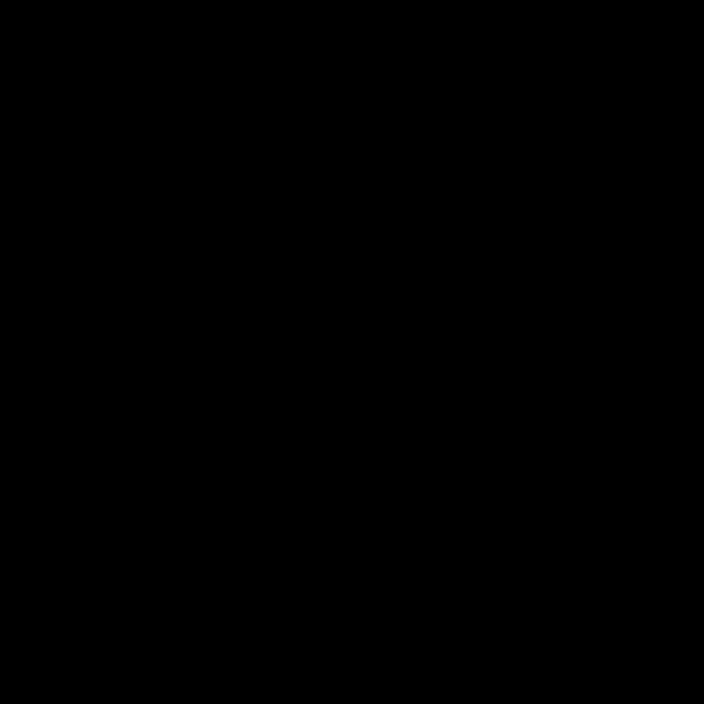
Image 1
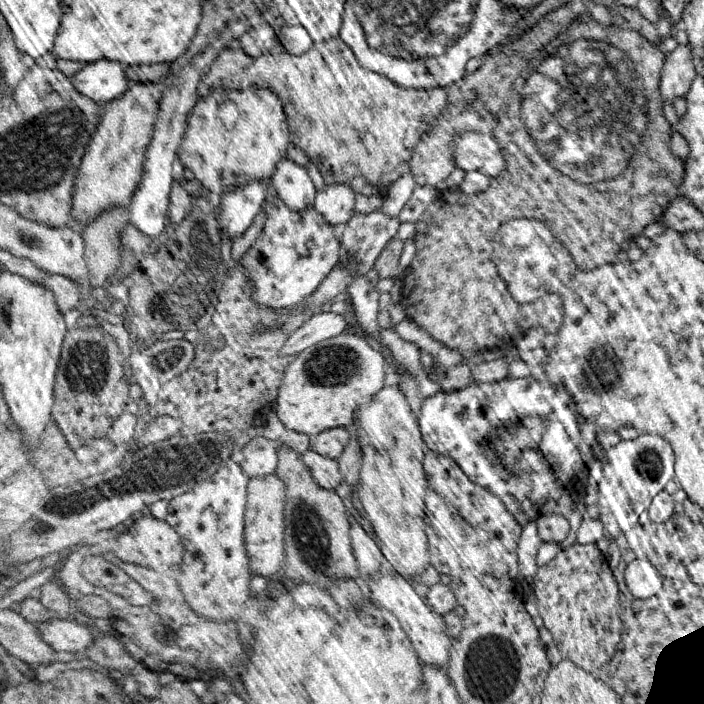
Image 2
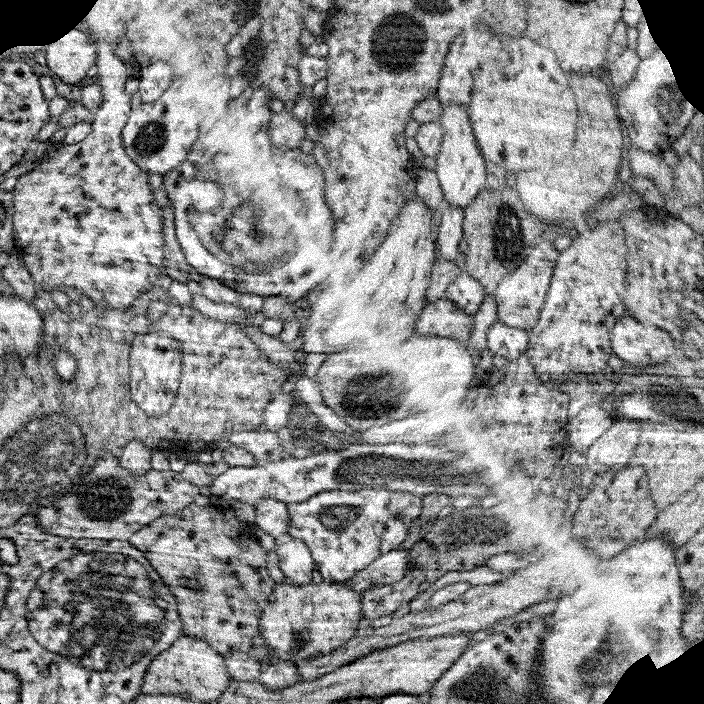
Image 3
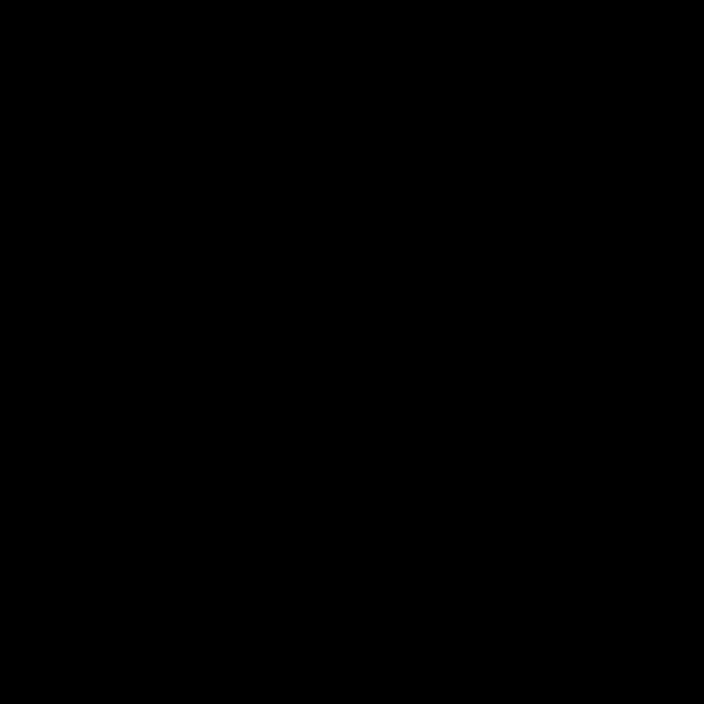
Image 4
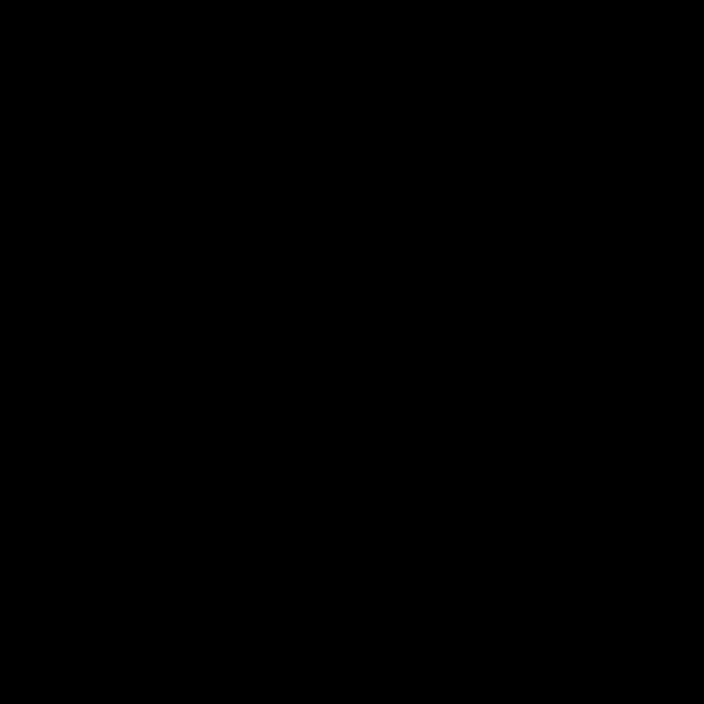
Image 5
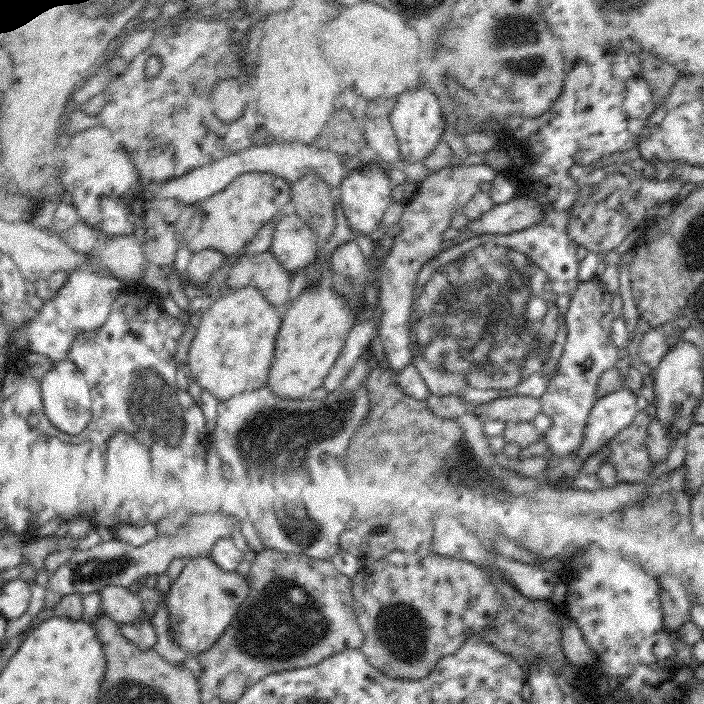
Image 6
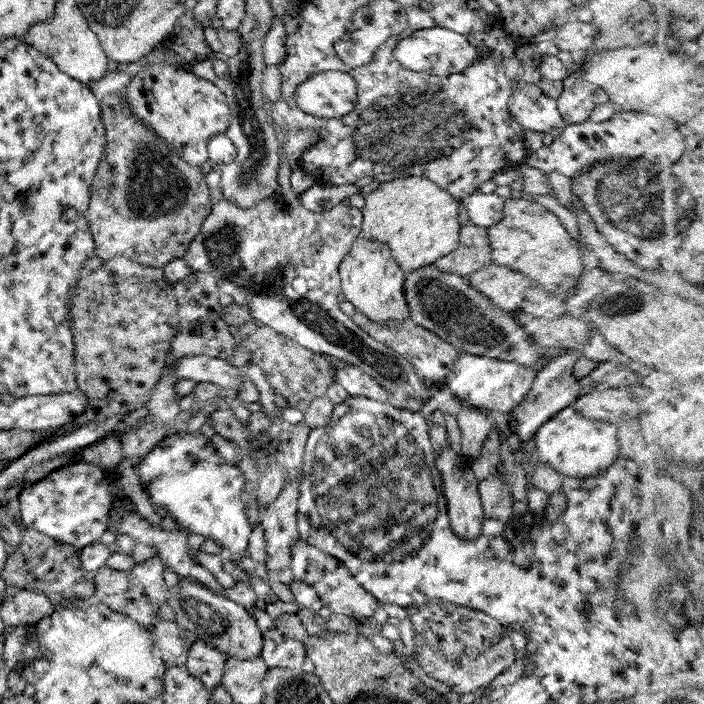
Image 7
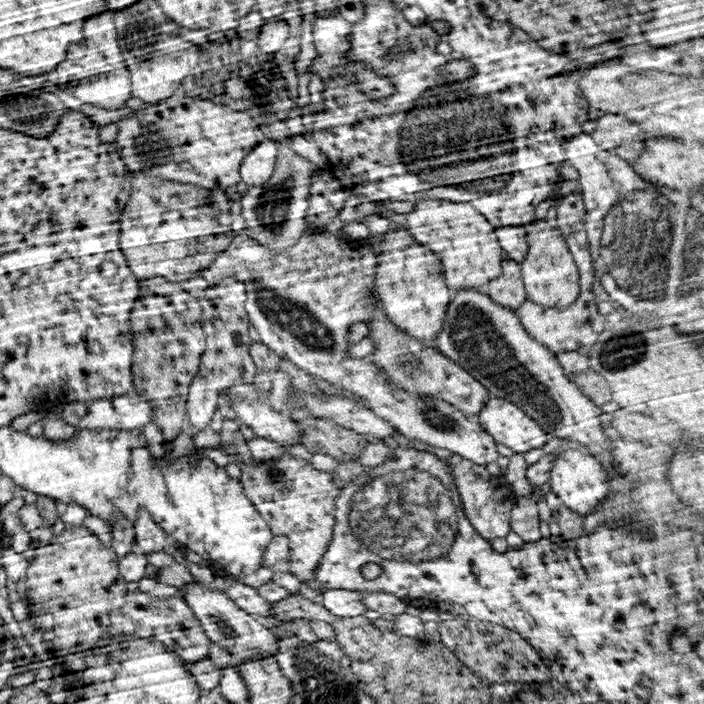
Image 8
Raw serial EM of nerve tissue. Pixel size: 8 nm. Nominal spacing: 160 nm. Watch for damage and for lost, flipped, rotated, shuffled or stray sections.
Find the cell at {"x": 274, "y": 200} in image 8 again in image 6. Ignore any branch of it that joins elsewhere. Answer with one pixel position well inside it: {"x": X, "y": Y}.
{"x": 97, "y": 567}

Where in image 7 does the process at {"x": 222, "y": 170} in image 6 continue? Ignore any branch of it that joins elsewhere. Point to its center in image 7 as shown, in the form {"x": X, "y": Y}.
{"x": 554, "y": 390}

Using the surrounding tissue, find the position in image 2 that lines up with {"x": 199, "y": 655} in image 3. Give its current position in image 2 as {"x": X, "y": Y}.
{"x": 317, "y": 22}

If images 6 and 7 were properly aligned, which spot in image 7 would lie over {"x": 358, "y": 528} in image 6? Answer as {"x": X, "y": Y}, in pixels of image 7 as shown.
{"x": 216, "y": 287}

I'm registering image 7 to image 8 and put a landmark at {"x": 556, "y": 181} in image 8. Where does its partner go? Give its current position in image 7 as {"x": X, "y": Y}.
{"x": 530, "y": 147}

